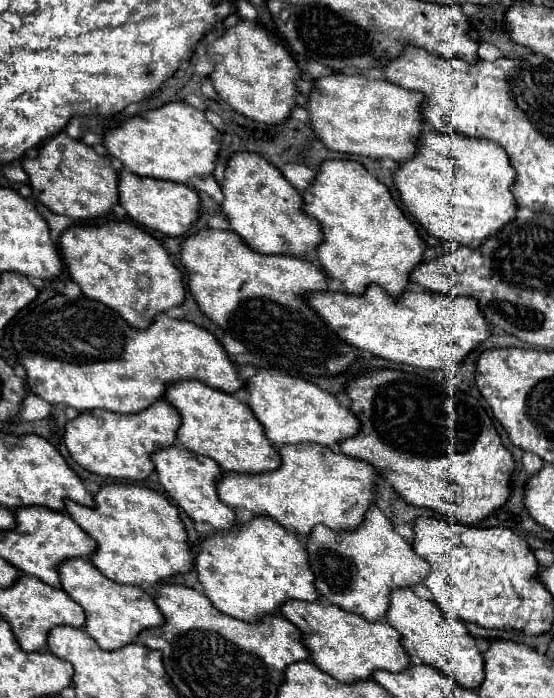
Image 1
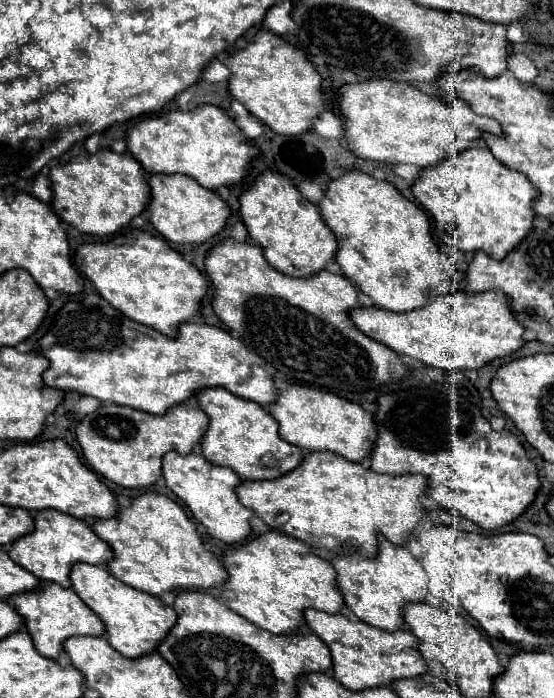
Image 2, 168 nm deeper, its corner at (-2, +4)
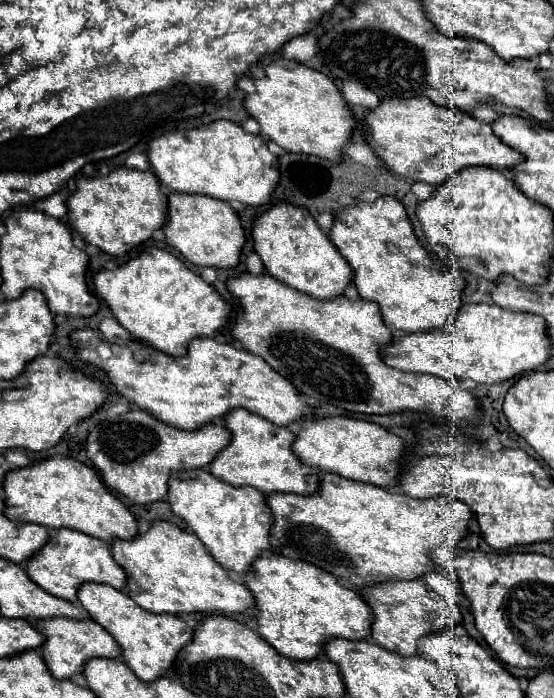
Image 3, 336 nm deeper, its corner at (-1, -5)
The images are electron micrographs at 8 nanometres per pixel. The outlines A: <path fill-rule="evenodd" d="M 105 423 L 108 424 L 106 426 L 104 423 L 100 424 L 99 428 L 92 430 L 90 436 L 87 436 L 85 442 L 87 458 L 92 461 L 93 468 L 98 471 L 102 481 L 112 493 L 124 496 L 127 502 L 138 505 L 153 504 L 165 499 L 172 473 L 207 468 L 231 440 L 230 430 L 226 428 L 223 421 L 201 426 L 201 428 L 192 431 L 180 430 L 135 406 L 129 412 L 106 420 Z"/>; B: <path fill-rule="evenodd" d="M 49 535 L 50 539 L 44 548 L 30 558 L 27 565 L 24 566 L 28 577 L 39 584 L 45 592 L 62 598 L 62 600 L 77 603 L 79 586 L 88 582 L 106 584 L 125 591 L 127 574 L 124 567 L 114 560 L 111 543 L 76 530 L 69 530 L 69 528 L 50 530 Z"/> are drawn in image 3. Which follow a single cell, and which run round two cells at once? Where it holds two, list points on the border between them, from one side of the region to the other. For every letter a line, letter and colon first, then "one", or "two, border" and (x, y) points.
A: one
B: one

